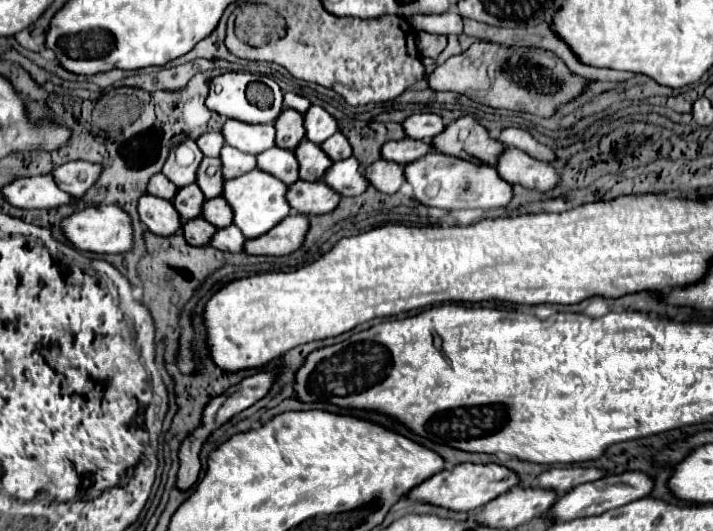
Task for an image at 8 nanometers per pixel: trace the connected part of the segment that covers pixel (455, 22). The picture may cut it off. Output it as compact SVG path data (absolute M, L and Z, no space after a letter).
M447 11L441 15L415 15L409 17L409 23L413 25L415 31L427 31L427 33L437 33L437 35L459 35L463 19L455 11Z

